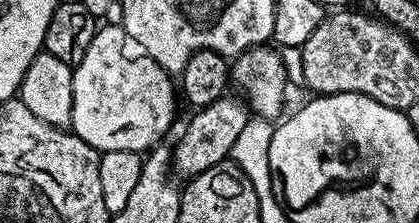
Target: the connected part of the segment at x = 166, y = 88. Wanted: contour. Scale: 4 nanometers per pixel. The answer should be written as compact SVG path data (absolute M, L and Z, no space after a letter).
M122 25L98 27L92 42L89 42L89 47L85 50L84 58L73 70L72 131L102 153L113 150L144 153L165 138L163 136L175 118L177 90L170 73L167 73L159 63L142 54L130 58L124 50L128 38Z

